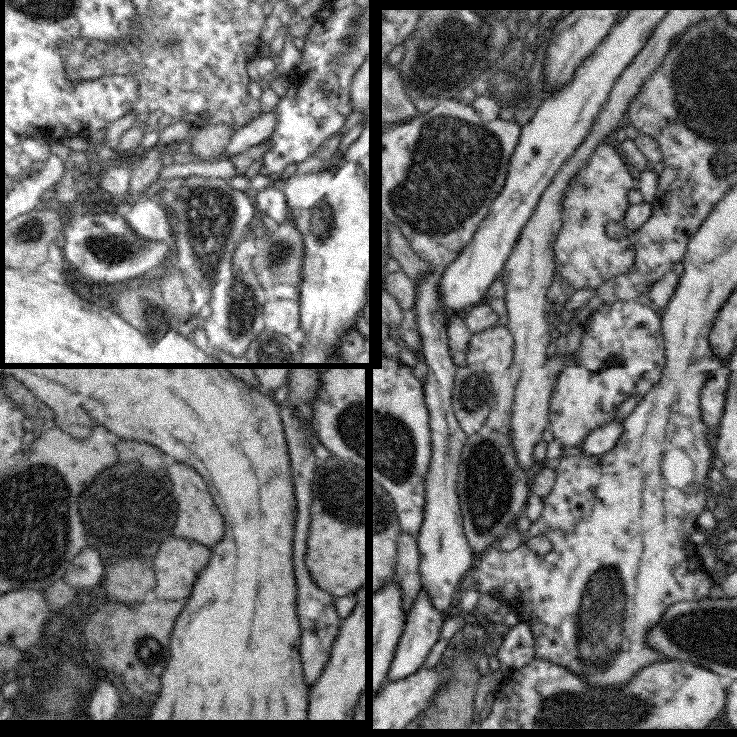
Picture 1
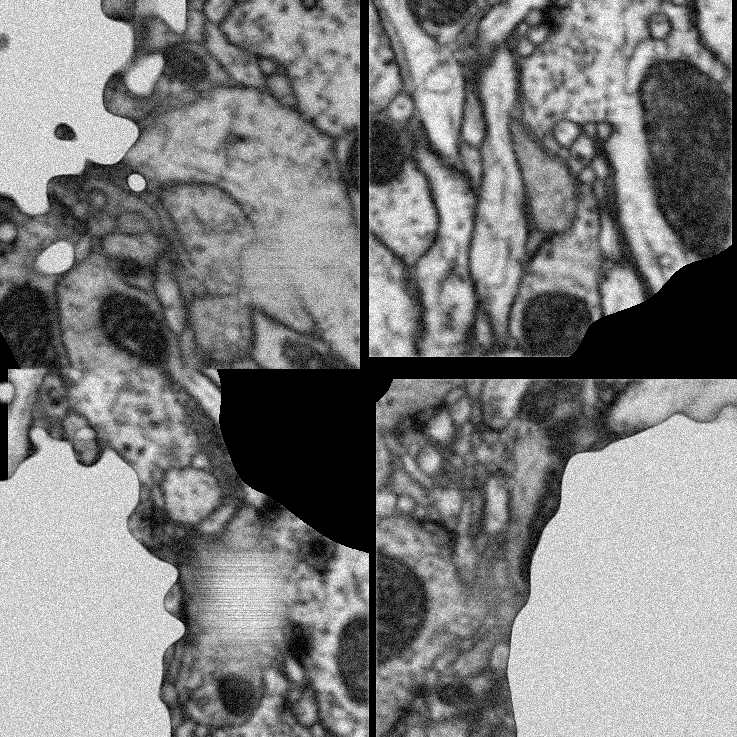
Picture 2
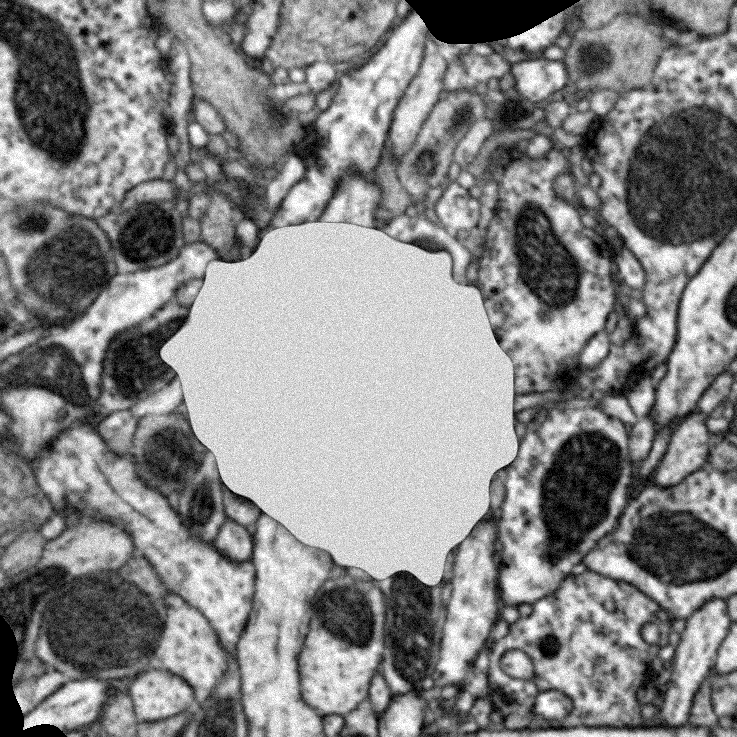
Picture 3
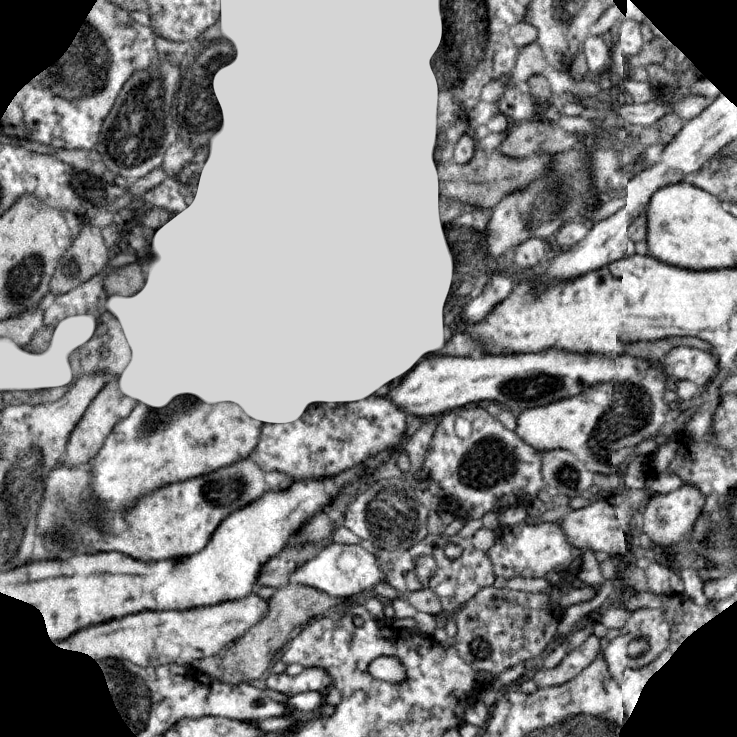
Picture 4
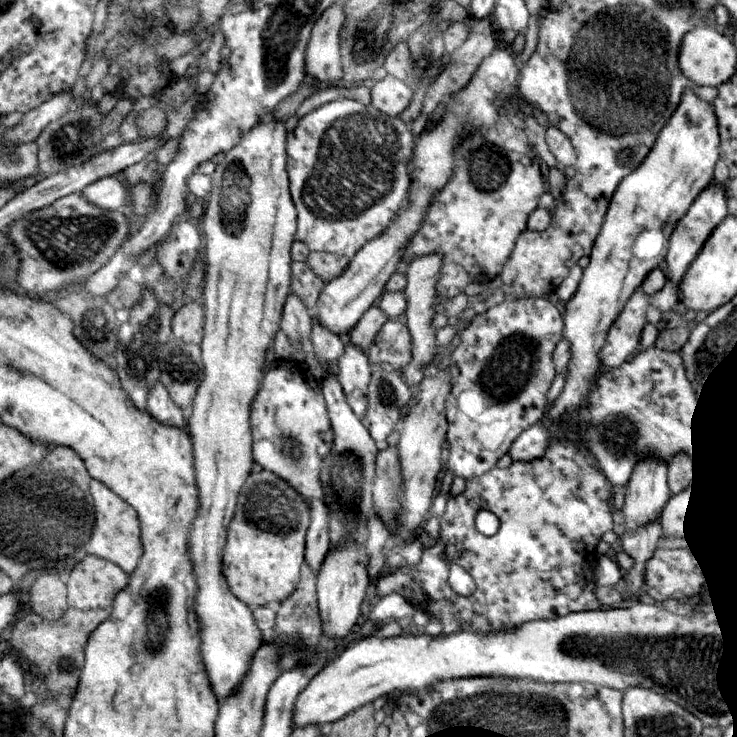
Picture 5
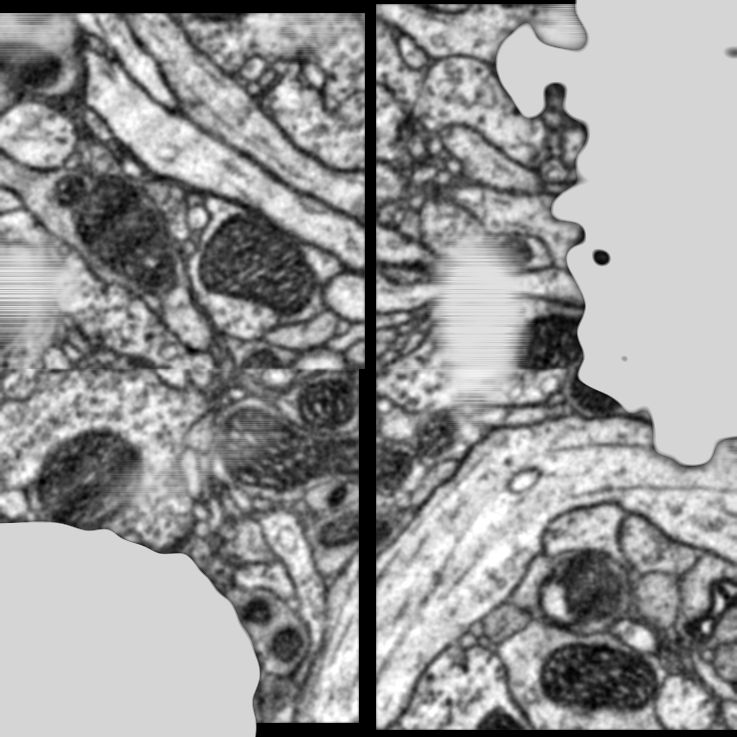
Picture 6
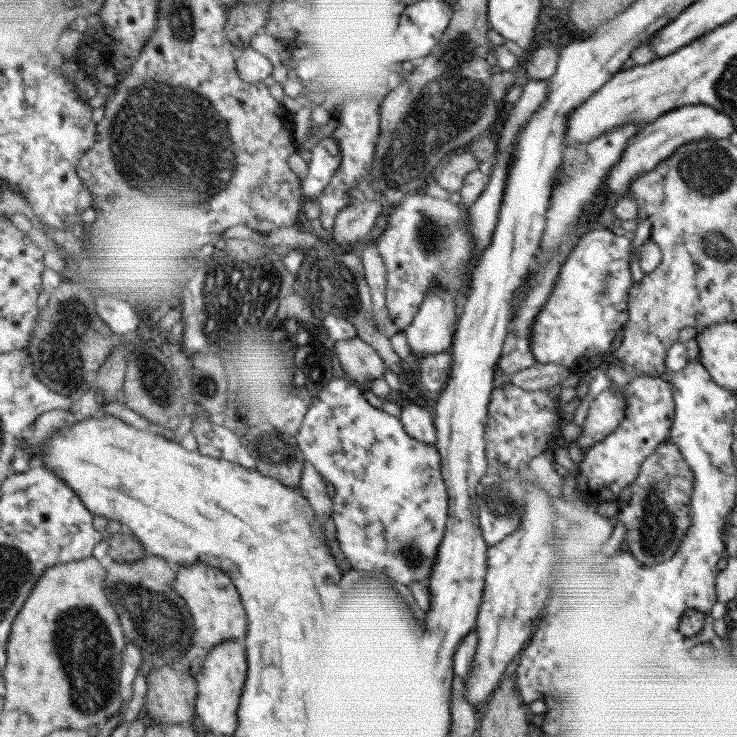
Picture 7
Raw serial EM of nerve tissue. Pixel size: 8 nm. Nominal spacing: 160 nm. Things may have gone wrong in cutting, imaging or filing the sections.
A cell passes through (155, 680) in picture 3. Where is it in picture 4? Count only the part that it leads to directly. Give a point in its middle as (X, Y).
(115, 402)

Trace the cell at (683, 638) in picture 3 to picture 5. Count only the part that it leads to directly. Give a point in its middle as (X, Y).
(647, 491)

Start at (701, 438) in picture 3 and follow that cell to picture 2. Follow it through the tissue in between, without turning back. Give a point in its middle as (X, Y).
(191, 496)

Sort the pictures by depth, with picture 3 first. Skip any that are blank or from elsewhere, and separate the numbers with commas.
3, 5, 1, 6, 7, 2, 4

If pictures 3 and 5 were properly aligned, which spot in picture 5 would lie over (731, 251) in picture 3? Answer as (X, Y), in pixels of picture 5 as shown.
(660, 135)

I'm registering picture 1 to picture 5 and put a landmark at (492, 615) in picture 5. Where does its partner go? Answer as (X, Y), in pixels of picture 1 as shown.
(587, 602)

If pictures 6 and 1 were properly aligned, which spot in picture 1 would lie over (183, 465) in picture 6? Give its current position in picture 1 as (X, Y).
(188, 134)

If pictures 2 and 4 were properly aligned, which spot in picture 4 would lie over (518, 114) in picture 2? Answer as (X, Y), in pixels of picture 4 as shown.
(305, 614)

